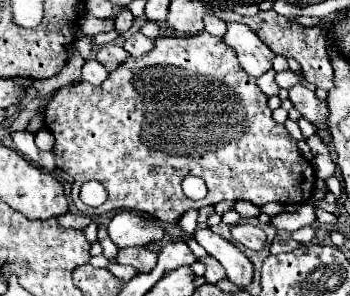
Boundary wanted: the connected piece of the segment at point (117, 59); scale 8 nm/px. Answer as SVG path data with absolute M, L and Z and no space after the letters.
M108 43L108 45L102 45L98 51L96 51L96 59L108 69L108 71L114 71L118 69L126 59L128 59L128 51L116 43Z

